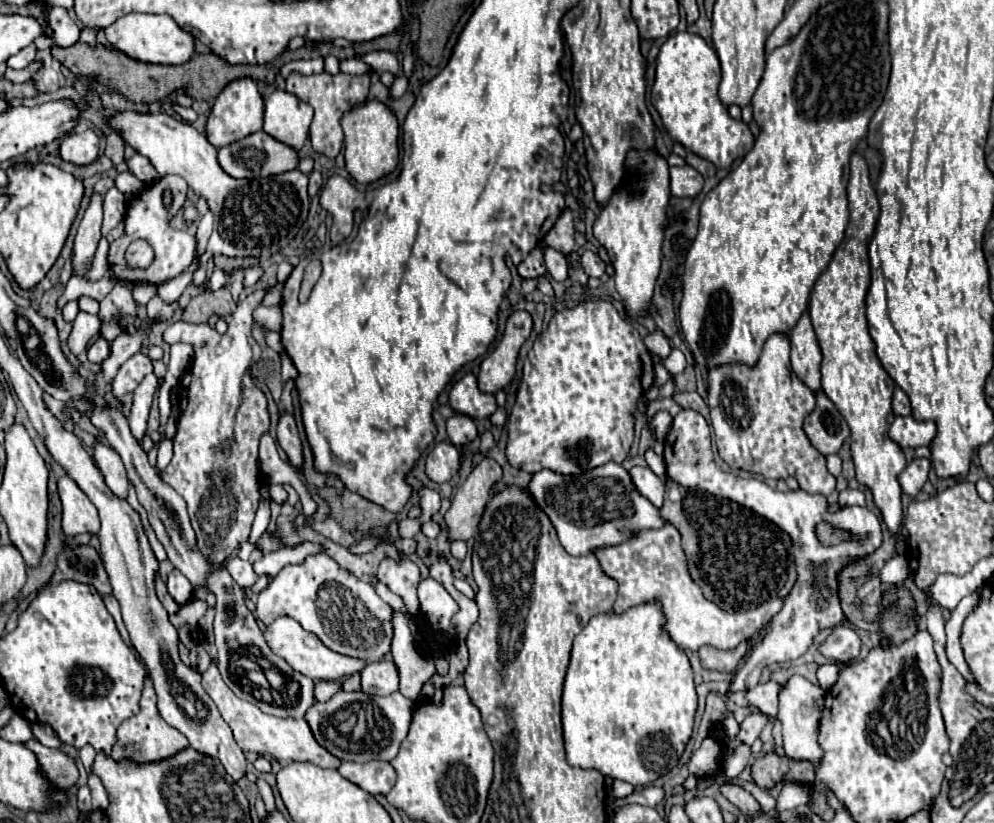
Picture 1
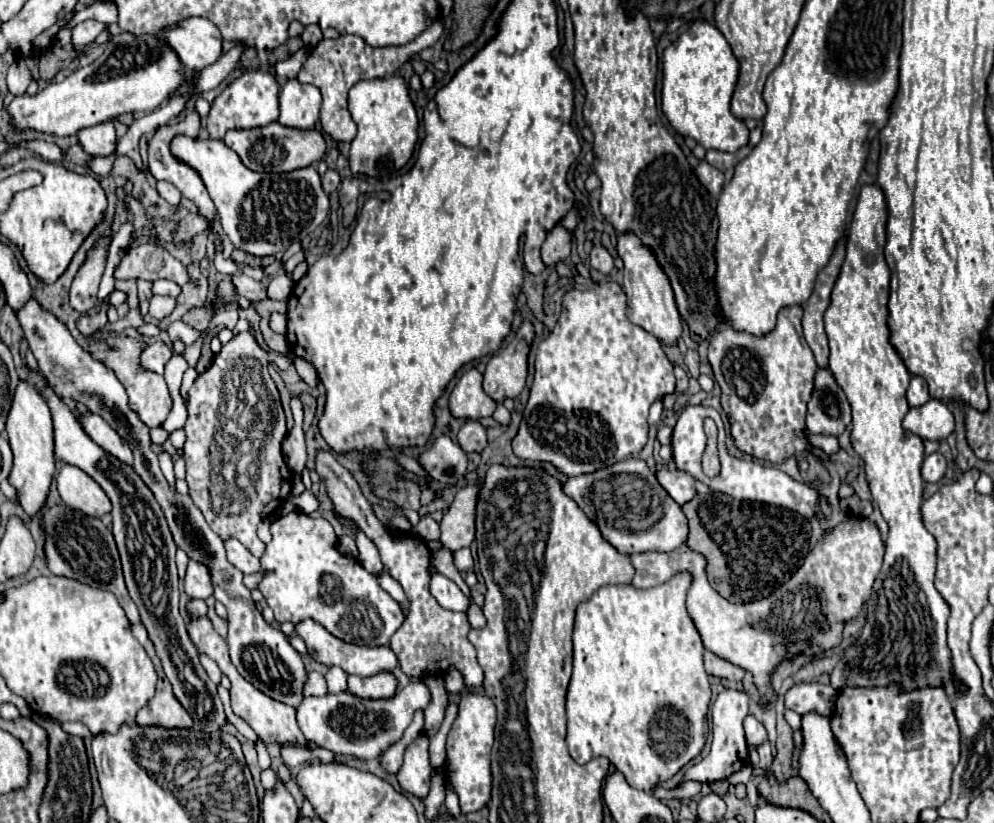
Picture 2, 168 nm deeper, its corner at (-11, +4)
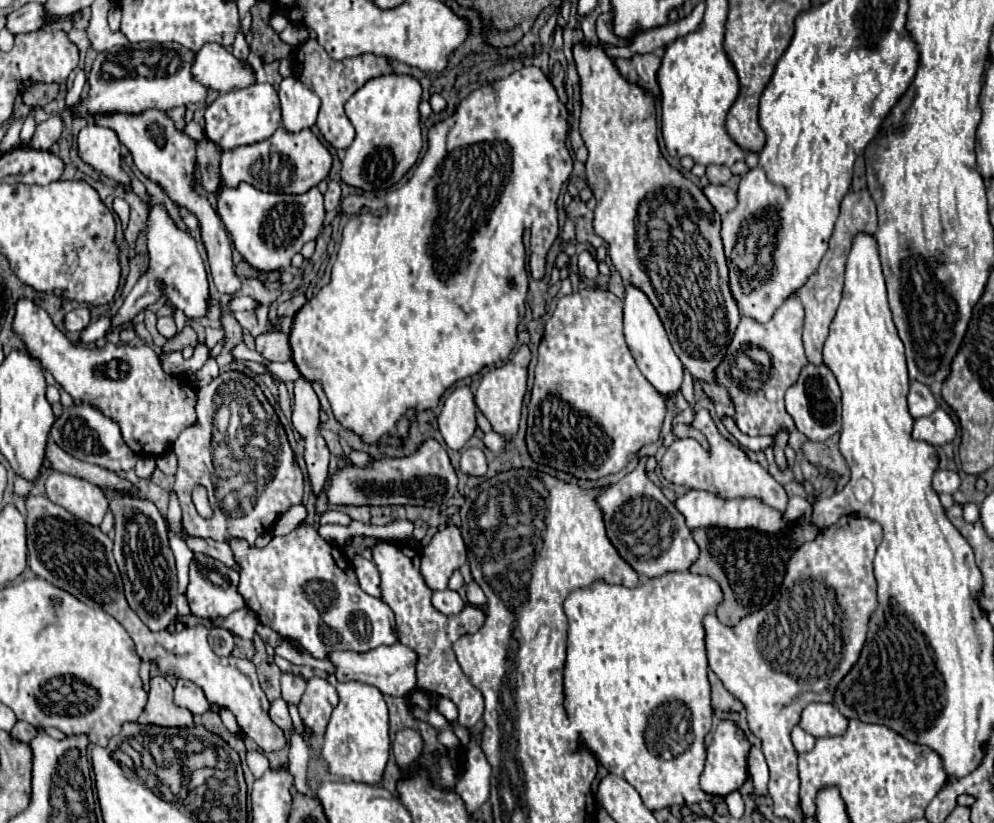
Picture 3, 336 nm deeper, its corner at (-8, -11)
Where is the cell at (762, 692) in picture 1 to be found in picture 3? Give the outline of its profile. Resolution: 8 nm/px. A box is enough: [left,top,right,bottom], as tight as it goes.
[799,703,847,737]

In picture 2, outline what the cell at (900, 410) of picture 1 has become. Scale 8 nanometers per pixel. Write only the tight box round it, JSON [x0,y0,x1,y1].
[906,376,930,408]

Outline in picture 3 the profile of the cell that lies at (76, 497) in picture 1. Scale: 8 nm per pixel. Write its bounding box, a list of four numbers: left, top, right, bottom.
[45,471,107,525]

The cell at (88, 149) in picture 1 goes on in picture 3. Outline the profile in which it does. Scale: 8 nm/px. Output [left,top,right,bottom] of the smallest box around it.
[77,123,131,191]

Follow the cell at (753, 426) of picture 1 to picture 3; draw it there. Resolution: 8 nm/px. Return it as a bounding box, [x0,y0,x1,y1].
[717,295,807,435]

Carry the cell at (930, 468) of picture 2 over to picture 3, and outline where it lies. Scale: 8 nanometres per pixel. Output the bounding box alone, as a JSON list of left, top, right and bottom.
[933,469,959,495]

